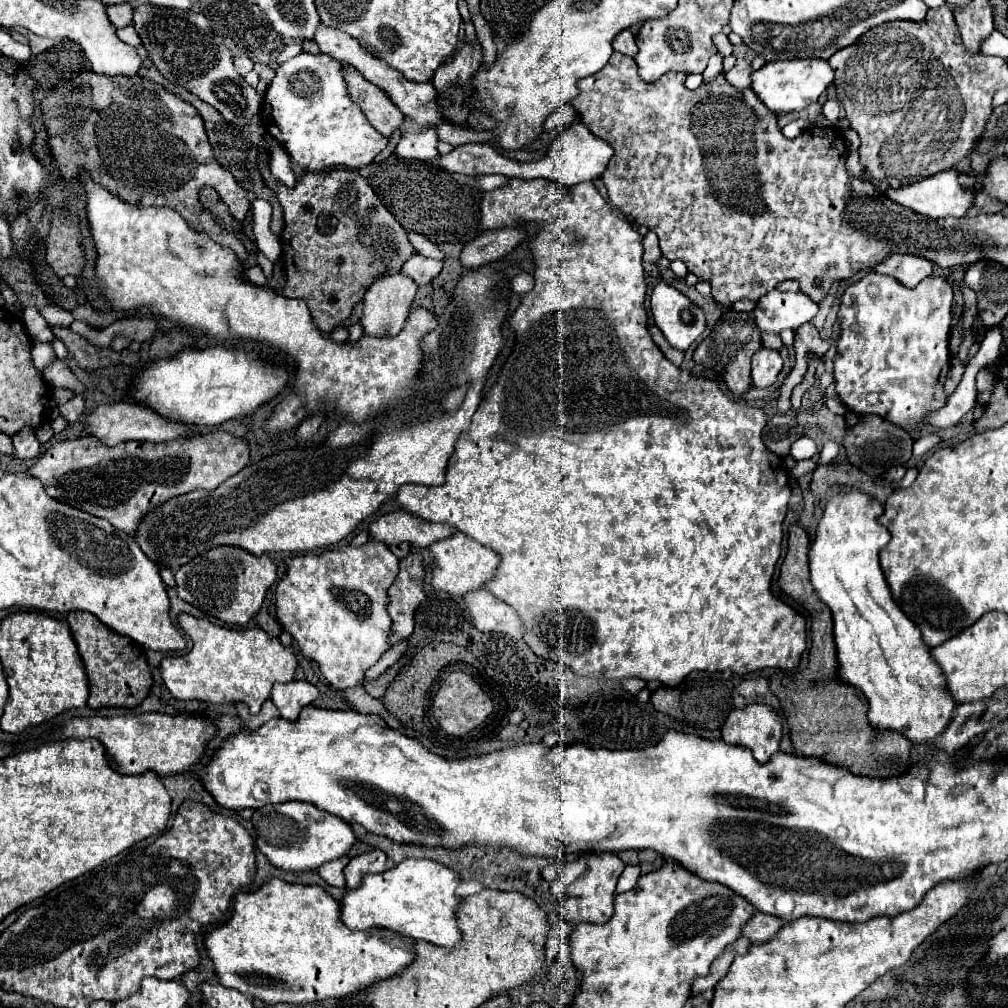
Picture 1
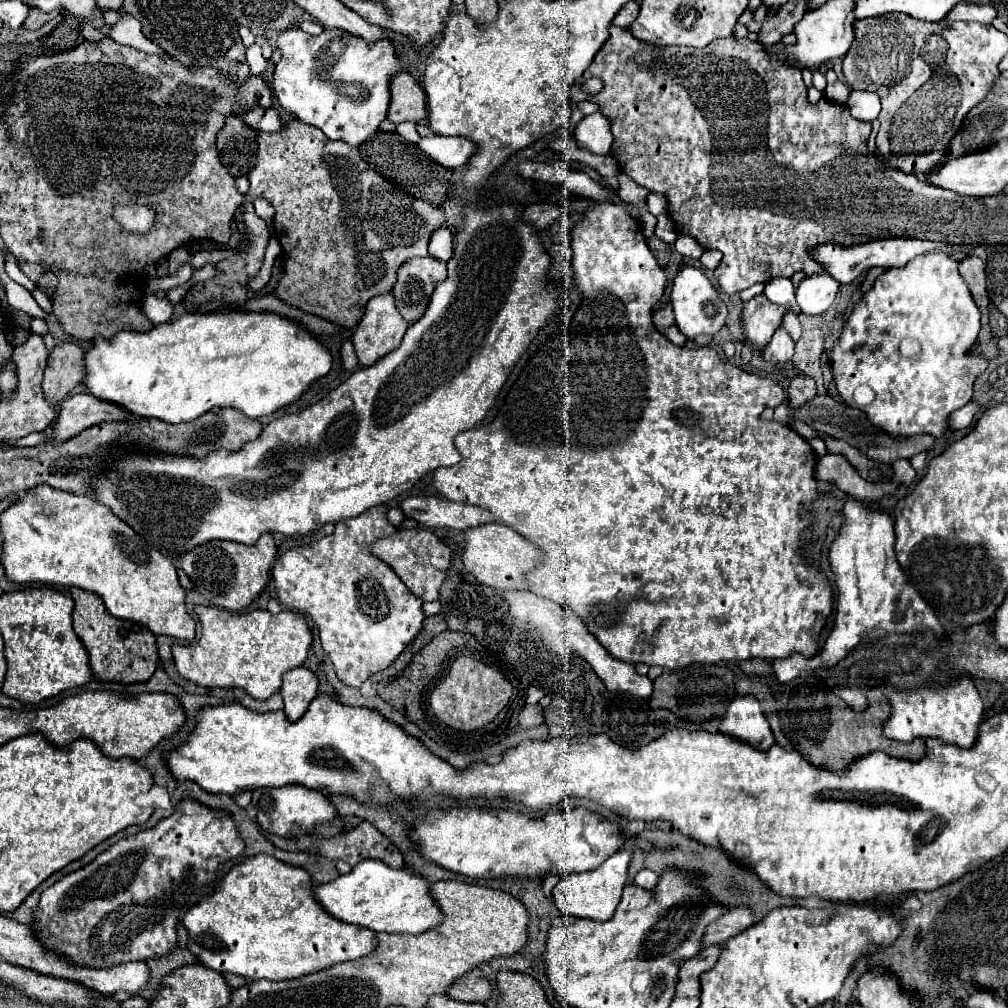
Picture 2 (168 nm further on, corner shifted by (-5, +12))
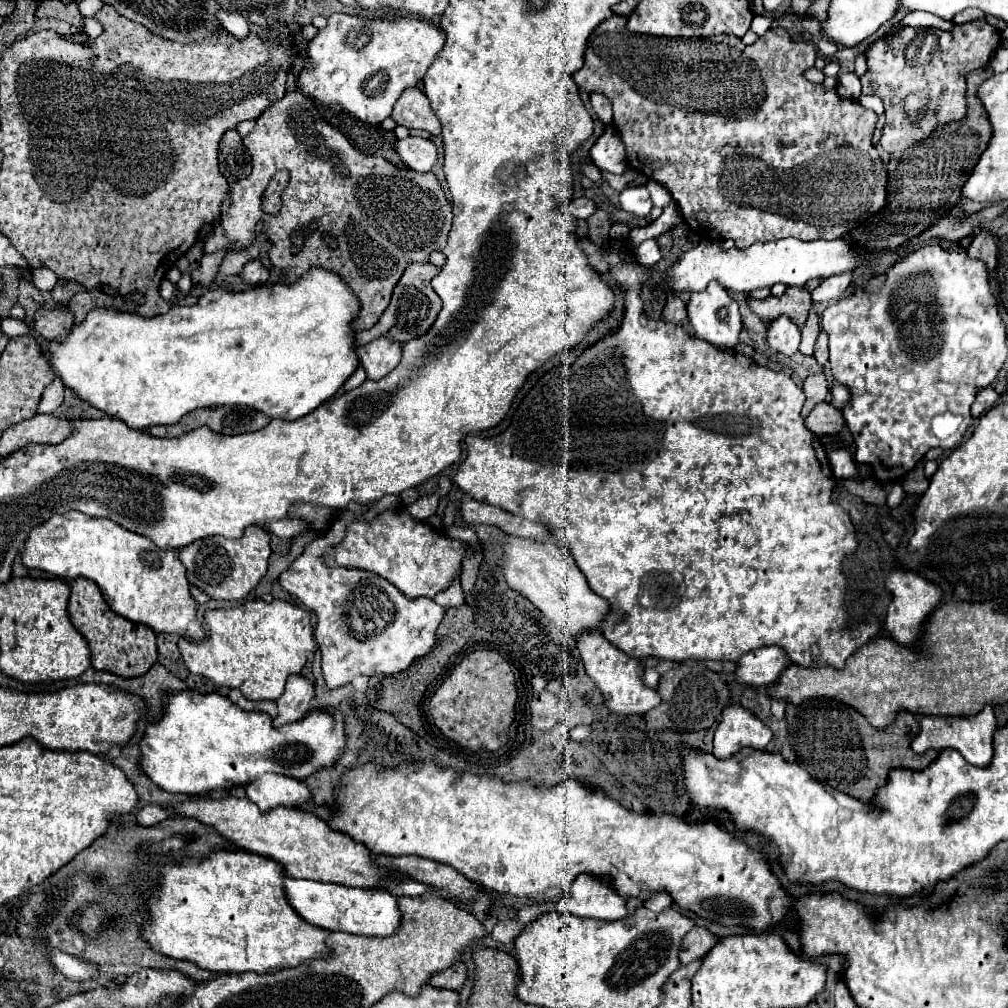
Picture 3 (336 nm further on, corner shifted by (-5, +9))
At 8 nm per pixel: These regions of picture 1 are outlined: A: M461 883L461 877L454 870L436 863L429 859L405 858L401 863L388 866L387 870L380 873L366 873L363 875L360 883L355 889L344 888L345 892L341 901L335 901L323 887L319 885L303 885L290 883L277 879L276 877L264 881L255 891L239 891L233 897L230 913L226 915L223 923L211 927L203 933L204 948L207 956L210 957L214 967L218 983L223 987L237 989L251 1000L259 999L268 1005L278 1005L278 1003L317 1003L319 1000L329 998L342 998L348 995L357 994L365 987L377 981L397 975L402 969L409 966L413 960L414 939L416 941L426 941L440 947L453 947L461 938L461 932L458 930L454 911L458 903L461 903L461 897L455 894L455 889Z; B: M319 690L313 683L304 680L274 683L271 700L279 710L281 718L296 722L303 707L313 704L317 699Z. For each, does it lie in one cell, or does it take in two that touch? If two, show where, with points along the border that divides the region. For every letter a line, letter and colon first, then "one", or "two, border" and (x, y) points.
A: two, border (339, 902), (339, 919), (348, 927), (357, 930), (377, 927), (413, 939)
B: one

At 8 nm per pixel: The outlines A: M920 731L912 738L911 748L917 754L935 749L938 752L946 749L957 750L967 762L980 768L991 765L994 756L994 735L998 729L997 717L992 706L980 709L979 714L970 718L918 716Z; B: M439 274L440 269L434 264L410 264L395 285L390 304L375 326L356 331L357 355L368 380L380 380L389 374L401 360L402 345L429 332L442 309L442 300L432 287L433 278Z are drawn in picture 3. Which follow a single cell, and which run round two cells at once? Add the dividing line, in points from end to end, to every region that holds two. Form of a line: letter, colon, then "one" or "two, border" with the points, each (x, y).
A: one
B: two, border (401, 345), (397, 341), (382, 336), (358, 347)

